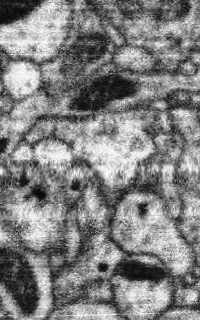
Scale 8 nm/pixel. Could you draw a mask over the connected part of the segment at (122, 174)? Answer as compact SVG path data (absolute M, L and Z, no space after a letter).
M133 104L127 110L97 112L89 118L61 118L56 122L53 136L66 142L77 160L89 164L107 190L132 190L138 184L139 164L159 152L152 137L152 130L159 127L156 111Z

